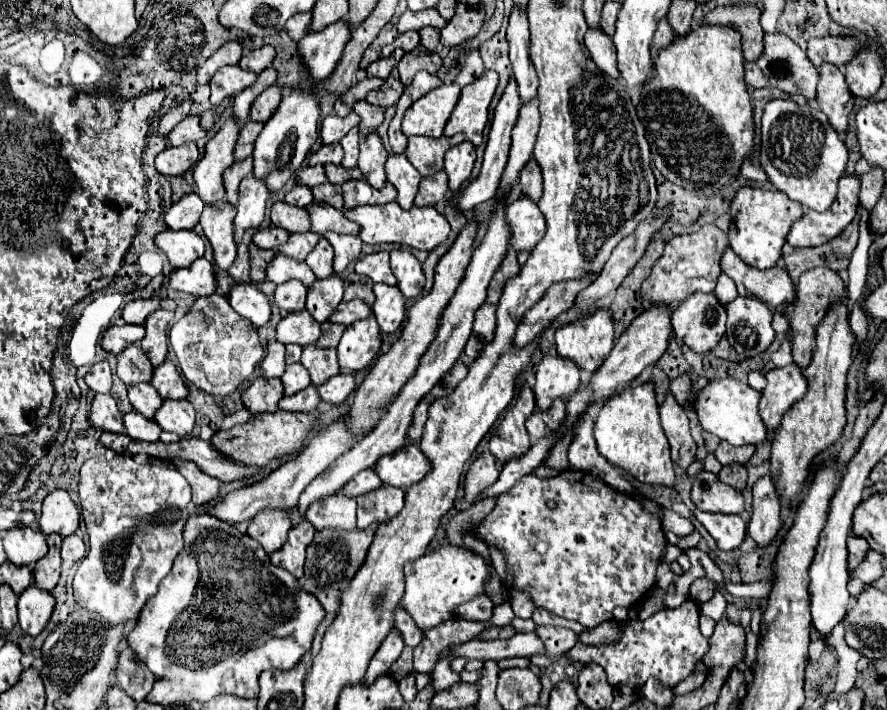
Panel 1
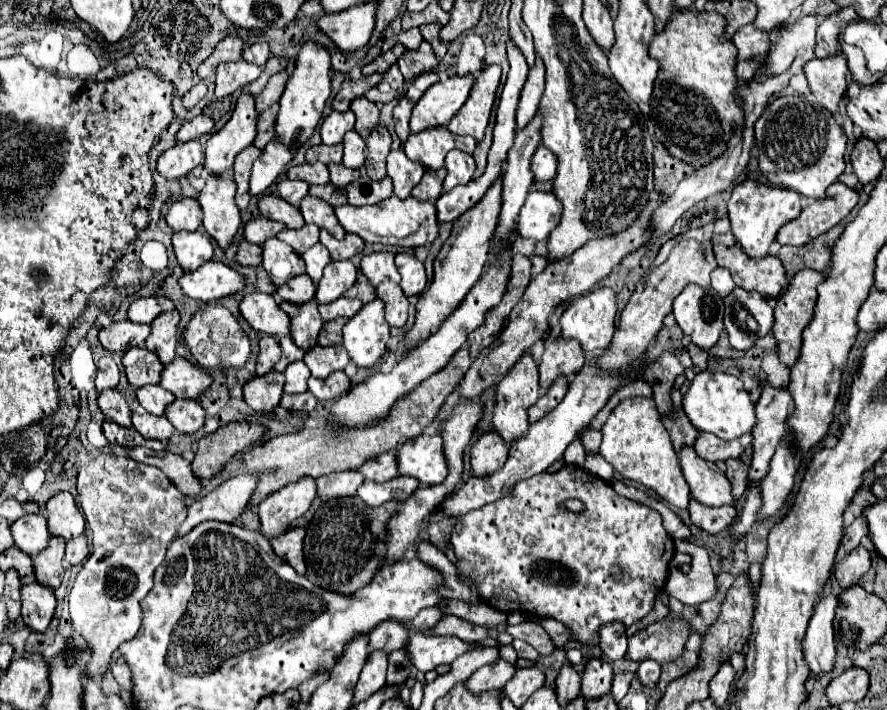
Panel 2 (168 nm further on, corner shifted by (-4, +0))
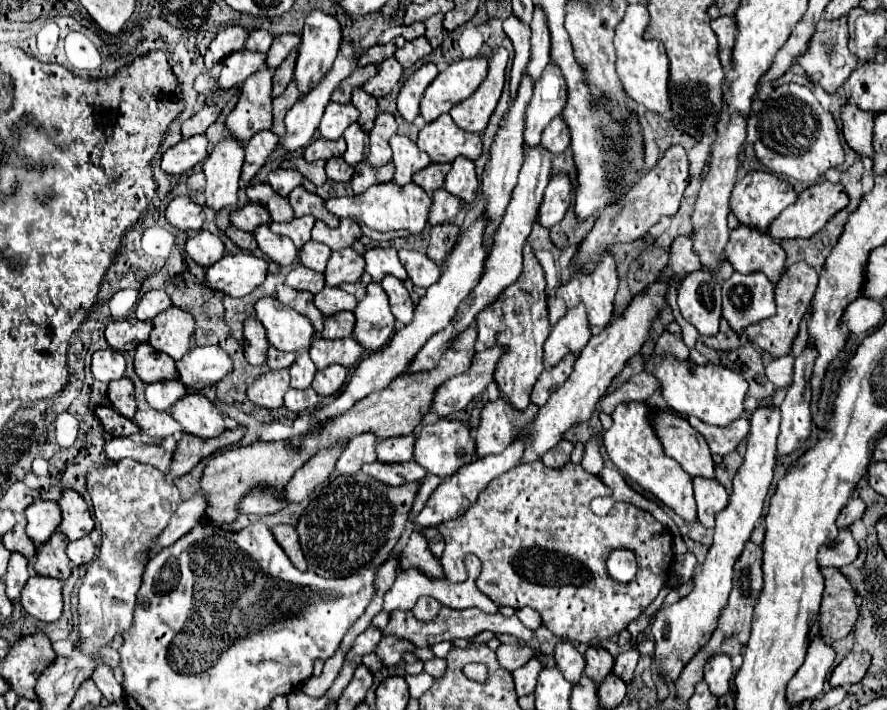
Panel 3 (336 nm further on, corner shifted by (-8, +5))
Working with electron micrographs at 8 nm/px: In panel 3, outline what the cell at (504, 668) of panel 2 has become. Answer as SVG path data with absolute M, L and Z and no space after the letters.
M518 643L518 645L500 645L496 649L496 659L500 663L502 669L506 671L514 671L518 667L522 667L524 663L528 663L532 659L532 649L526 643Z

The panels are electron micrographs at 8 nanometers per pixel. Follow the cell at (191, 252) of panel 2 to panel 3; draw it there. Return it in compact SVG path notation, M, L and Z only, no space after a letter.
M200 229L194 235L188 237L186 241L186 253L200 265L200 267L210 267L224 255L224 243L218 235Z

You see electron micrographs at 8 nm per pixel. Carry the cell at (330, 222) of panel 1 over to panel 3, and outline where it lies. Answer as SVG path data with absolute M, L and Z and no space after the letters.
M296 187L290 195L288 195L292 209L296 213L296 217L304 217L304 215L314 215L316 219L324 221L328 227L338 227L340 219L336 219L336 215L332 215L326 207L324 207L324 199L320 199L318 195L306 191L304 187Z

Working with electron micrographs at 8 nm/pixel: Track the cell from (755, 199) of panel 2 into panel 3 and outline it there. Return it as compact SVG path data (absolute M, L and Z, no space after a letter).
M750 171L750 173L746 173L744 179L740 179L736 183L736 187L732 191L732 197L730 197L730 209L732 209L732 213L736 215L736 219L742 225L754 227L754 229L766 233L770 223L786 207L794 205L796 201L798 201L798 195L796 195L794 187L788 181L784 181L784 179L780 179L780 177L772 175L772 173L766 173L766 171Z

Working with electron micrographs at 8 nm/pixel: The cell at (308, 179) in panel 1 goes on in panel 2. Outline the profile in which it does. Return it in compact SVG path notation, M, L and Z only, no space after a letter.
M320 162L316 164L300 164L300 166L292 166L288 168L286 172L288 178L294 178L294 180L304 180L308 184L328 184L330 178L328 178L328 168Z

